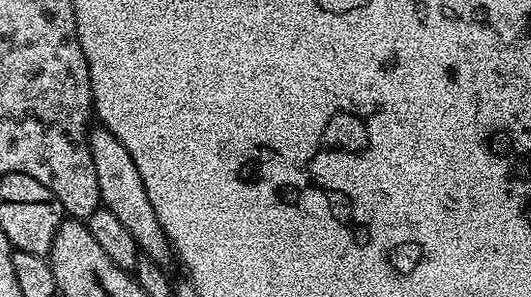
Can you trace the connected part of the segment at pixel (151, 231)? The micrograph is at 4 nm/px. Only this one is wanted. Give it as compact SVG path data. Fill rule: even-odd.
M97 127L90 132L89 150L91 159L95 163L95 179L99 179L99 195L104 208L111 211L131 231L138 250L144 256L151 258L155 264L162 267L168 266L171 246L159 219L155 215L155 207L151 207L151 199L147 199L147 187L143 187L143 175L139 175L139 167L135 167L132 152L108 127Z

